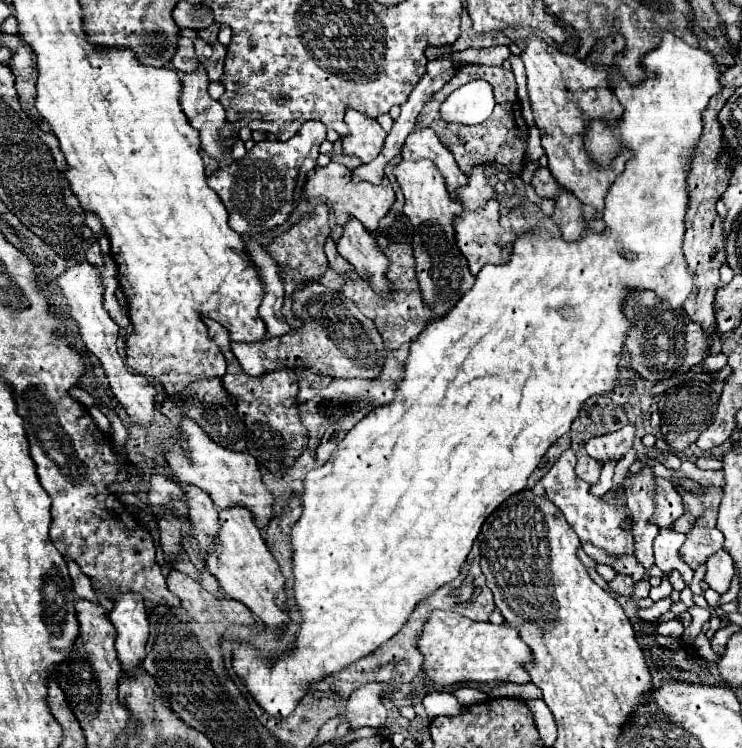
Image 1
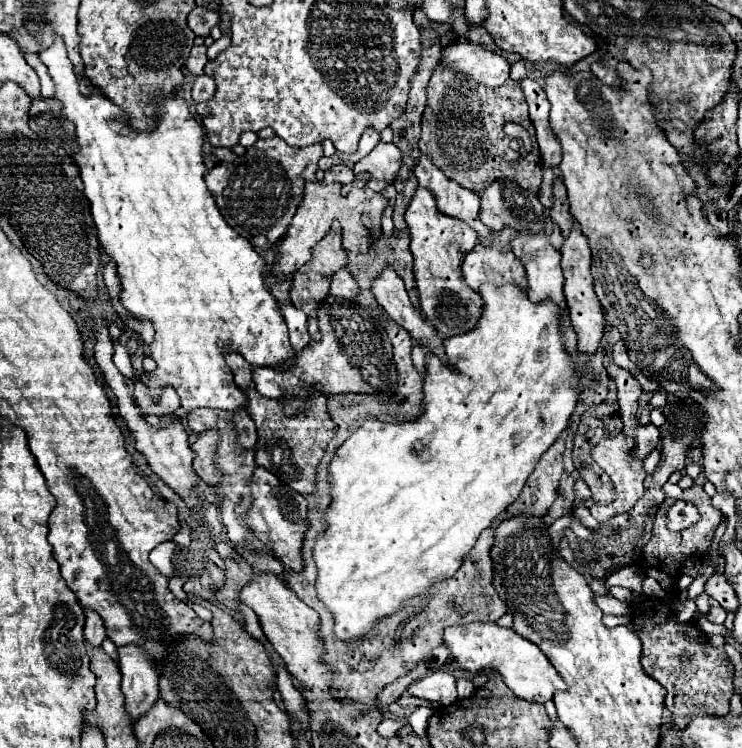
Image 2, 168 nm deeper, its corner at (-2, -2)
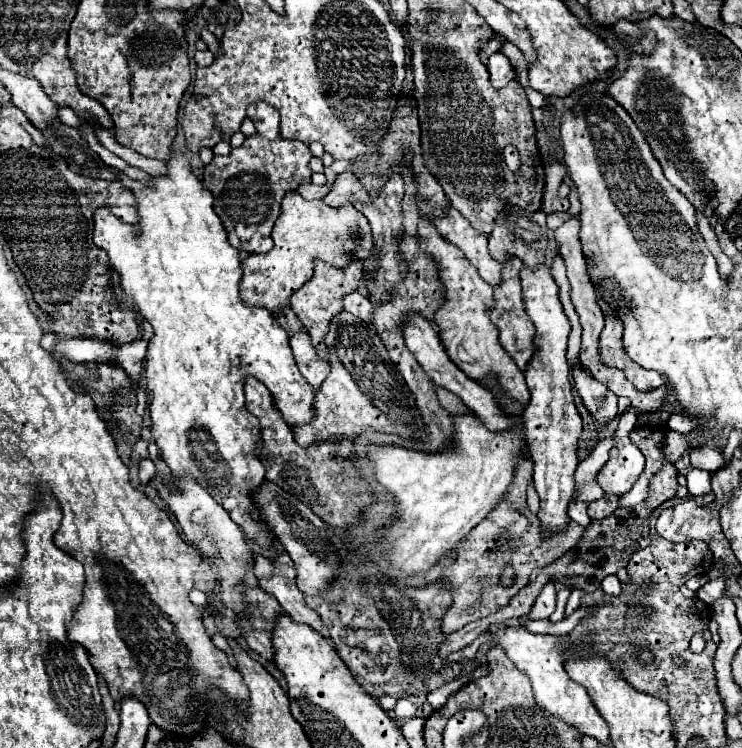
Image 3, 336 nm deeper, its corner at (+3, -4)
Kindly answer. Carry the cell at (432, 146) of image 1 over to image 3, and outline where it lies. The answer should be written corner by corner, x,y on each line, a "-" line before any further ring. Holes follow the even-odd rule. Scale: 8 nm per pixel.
448,206
444,210
444,216
436,218
434,224
440,230
440,234
444,234
444,238
452,240
452,244
464,250
466,258
472,262
472,266
476,266
480,276
490,282
490,286
496,286
496,282
500,282
502,264
488,254
486,236
476,232
474,226
456,208

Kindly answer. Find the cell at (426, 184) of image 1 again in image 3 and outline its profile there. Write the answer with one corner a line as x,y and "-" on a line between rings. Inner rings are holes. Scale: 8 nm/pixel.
418,216
416,240
418,248
428,252
438,264
440,282
446,288
444,304
434,312
434,324
438,326
440,340
452,362
472,380
480,380
488,372
500,374
504,390
508,390
508,394
512,394
514,398
522,398
522,402
528,402
525,375
510,358
510,354
502,348
498,340
498,328
490,322
486,314
486,306
492,306
492,286
480,278
478,270
468,262
468,258
456,244
448,242
438,234
436,226
426,216

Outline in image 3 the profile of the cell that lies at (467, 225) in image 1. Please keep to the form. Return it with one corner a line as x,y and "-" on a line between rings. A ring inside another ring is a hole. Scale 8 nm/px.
506,260
502,266
502,280
498,286
494,286
494,306
488,308
488,316
490,320
498,326
500,330
500,342
502,346
508,350
508,354
514,358
516,366
524,372
524,366
528,364
528,358
532,358
532,338
534,338
534,326
532,320
528,318
526,310
524,310
524,300
522,300
522,290
520,290
520,270
522,270
522,260

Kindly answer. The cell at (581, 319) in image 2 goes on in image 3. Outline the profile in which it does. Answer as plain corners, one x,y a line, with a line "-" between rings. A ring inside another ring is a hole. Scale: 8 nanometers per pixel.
580,362
572,364
572,376
574,376
576,388
578,388
578,392
582,396
582,402
588,408
588,412
600,424
610,422
618,412
616,394
612,390
608,390
606,384
598,382
596,378
592,378
592,374

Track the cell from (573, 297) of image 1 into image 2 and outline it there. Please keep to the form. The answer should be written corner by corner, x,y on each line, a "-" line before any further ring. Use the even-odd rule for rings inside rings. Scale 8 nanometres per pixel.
483,284
481,296
485,300
483,306
483,316
479,320
479,326
473,328
465,336
455,336
445,340
445,354
449,364
453,368
445,366
437,356
431,356
427,352
427,374
423,380
423,390
425,390
425,414
419,416
413,422
407,424
387,424
387,422
377,422
377,420
367,420
359,430
355,430
335,452
335,458
329,466
329,480
331,480
331,496
333,502
329,510
325,512
327,520
327,530
325,534
317,540
313,558
319,570
317,576
317,594
321,602
333,612
335,616
335,634
343,642
353,642
361,638
363,634
369,632
377,624
379,618
389,616
397,612
403,604
403,600
425,594
435,582
451,578
457,568
461,566
463,558
467,552
475,546
475,540
479,534
491,526
491,522
505,510
523,490
525,480
533,472
535,464
539,462
541,454
559,438
563,430
569,426
569,418
577,406
577,398
581,394
581,384
587,378
587,358
581,352
575,352
575,356
567,354
561,332
559,332
559,322
561,322
561,310
553,302
541,302
535,304
531,302
525,292
515,286
515,284
505,284
505,286
495,286
495,284

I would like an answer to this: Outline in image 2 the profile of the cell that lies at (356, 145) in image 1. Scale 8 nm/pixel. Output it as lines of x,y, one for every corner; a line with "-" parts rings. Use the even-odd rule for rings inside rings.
379,142
369,156
359,160
353,166
355,174
369,172
375,180
381,180
385,184
393,184
397,178
397,172
401,168
401,150
395,144
383,144

